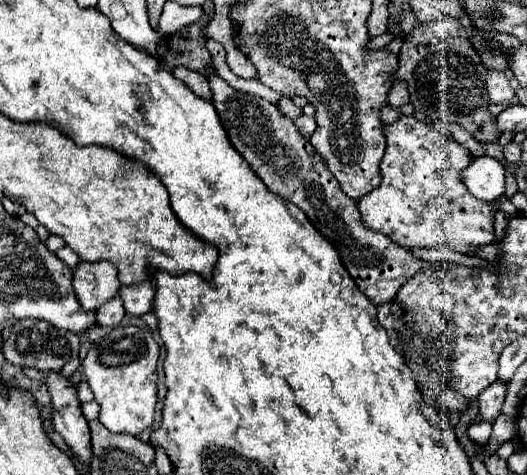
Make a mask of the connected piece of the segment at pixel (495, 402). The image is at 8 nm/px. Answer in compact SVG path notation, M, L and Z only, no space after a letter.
M497 380L487 390L483 390L483 394L479 394L479 416L481 416L481 420L495 422L495 418L501 414L505 392L507 392L507 386L501 380Z

